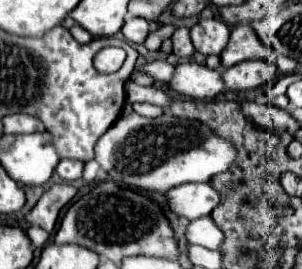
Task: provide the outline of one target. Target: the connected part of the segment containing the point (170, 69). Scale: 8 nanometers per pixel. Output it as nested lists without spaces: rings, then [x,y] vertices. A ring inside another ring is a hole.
[[[155,60],[151,64],[145,64],[143,68],[135,68],[139,72],[147,72],[149,76],[153,76],[157,82],[171,82],[169,78],[173,78],[173,72],[175,72],[175,66],[171,66],[167,60]]]

